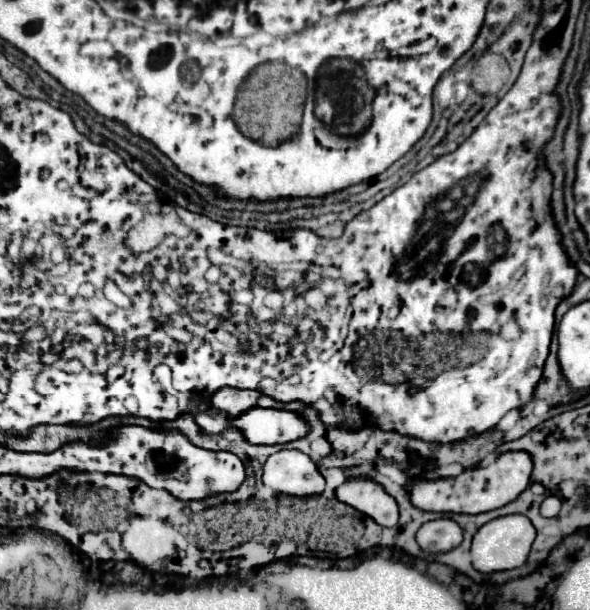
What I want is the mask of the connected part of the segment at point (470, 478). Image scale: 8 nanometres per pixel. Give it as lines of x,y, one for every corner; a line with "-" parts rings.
503,453
497,457
491,467
485,469
467,469
455,479
419,479
411,485
411,503
417,509
423,511
439,511
439,513
467,513
467,515
477,515
477,513
487,513
491,509
499,509
511,501
515,501
527,487
529,487
529,477
531,477
531,457
527,453

